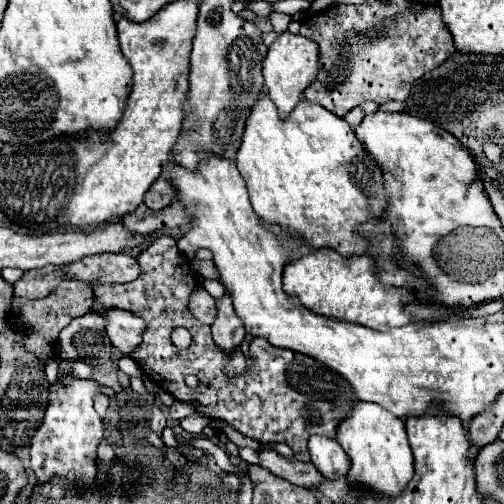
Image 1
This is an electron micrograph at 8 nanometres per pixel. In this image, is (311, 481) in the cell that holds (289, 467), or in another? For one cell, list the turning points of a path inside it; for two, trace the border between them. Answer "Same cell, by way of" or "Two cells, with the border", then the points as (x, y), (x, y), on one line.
Same cell, by way of (302, 479)

